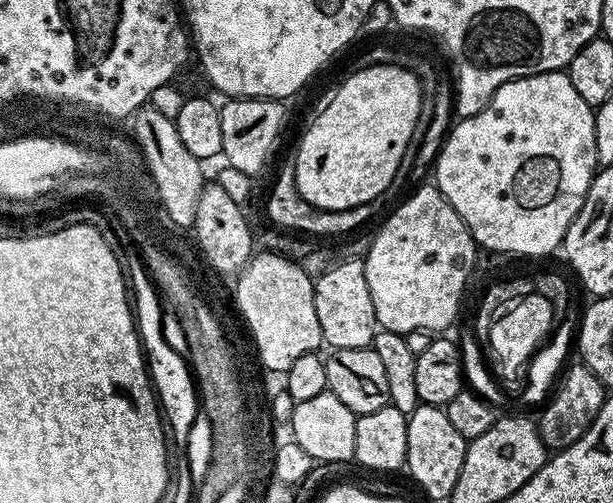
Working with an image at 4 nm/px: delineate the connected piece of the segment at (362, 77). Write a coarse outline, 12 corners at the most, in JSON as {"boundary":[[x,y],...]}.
{"boundary":[[396,64],[351,70],[292,155],[320,210],[378,201],[421,85]]}

